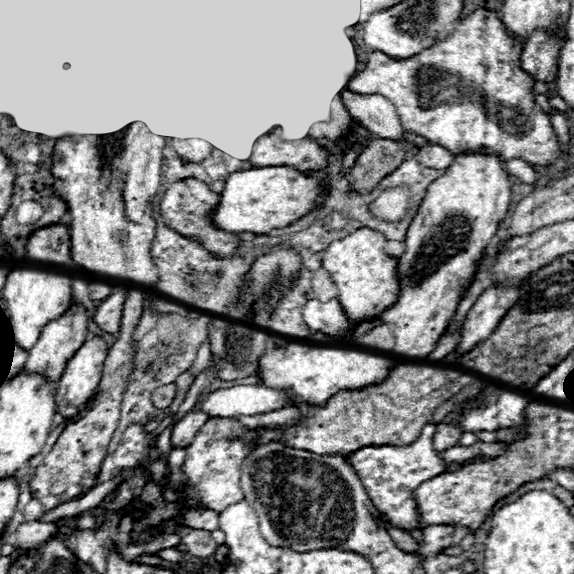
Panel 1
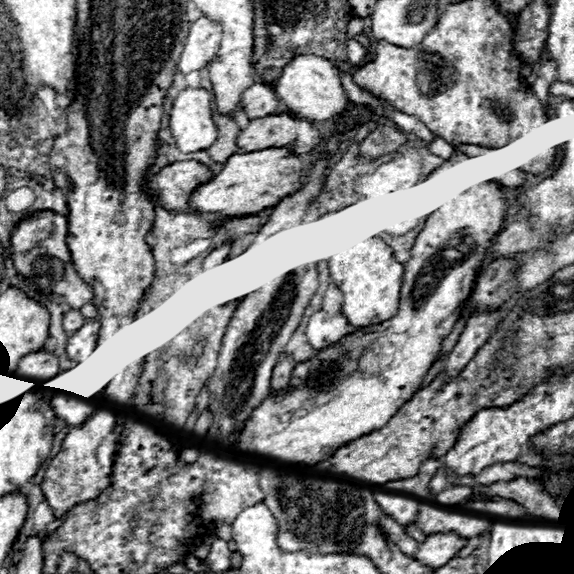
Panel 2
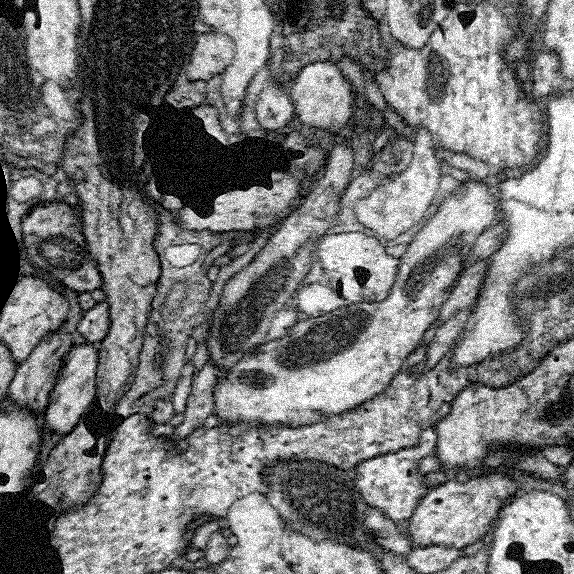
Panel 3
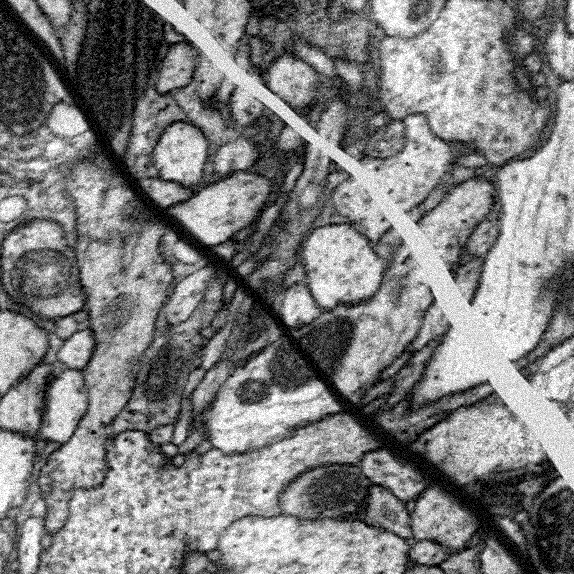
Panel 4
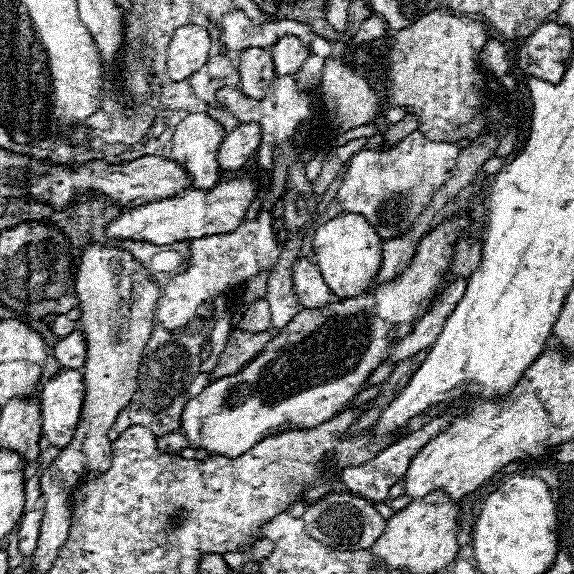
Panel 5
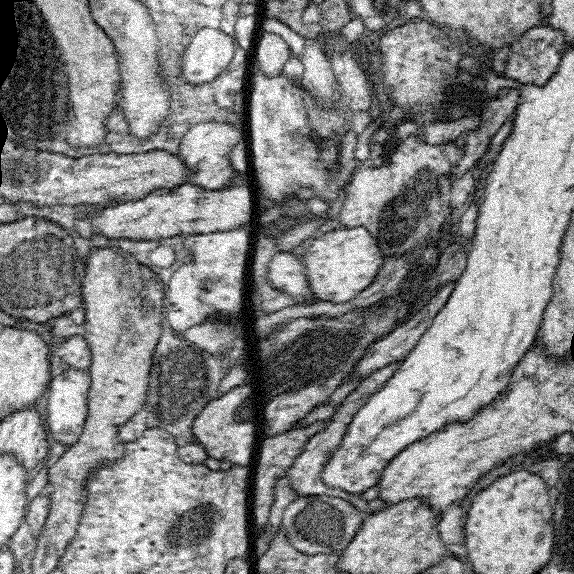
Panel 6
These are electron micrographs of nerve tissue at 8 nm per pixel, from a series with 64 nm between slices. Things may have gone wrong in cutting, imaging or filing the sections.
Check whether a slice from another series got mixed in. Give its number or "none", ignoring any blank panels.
none

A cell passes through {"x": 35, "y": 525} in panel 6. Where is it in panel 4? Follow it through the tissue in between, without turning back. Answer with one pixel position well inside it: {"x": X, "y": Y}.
{"x": 30, "y": 549}

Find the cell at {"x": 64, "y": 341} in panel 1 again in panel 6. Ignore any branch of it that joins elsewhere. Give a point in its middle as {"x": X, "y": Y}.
{"x": 21, "y": 433}

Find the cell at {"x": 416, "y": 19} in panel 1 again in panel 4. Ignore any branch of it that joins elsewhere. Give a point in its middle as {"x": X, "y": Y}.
{"x": 405, "y": 11}

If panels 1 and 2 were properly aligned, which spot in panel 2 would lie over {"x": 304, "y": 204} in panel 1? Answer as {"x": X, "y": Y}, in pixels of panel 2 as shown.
{"x": 305, "y": 181}

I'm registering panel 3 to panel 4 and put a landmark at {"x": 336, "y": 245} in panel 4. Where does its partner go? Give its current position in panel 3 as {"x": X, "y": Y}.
{"x": 349, "y": 251}

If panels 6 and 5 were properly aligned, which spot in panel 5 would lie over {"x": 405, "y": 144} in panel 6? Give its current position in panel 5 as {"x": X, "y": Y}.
{"x": 412, "y": 135}

